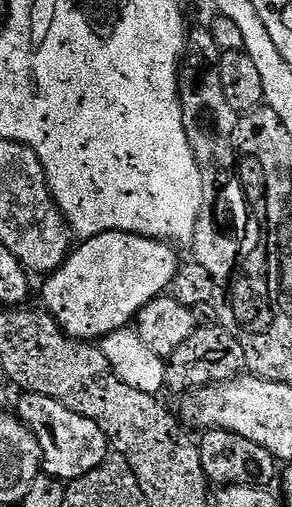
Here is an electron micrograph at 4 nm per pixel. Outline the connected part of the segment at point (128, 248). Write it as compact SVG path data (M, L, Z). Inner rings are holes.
M104 232L82 239L61 267L46 279L49 281L45 284L44 311L57 320L66 335L77 340L97 342L112 332L128 329L143 306L158 299L172 285L179 267L177 252L173 248L176 247L172 243L152 236L136 236L133 232Z

